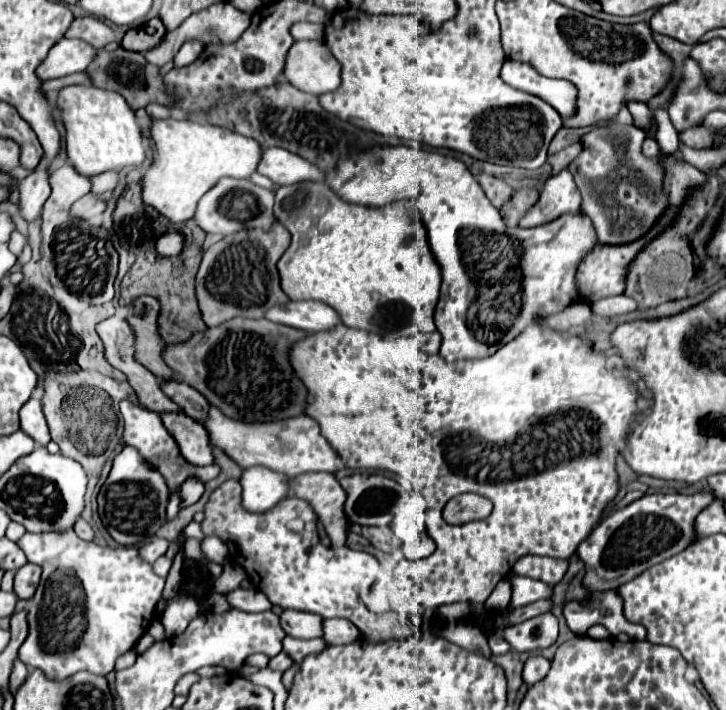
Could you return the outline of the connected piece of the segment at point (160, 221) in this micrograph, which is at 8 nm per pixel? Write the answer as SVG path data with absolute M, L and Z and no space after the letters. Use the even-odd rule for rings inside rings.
M129 182L121 198L117 200L117 208L113 212L113 230L119 236L121 230L121 246L127 248L129 252L135 254L135 262L127 270L125 278L121 280L121 296L119 304L127 306L141 294L149 294L159 300L161 312L159 312L159 334L165 344L169 342L181 342L187 340L191 334L207 328L201 312L197 308L195 300L195 274L201 264L201 244L205 238L205 232L191 220L191 222L181 222L173 224L167 218L163 218L155 208L143 206L141 200L141 190L137 184ZM167 232L179 232L185 236L185 248L181 250L179 256L163 258L155 254L155 242Z

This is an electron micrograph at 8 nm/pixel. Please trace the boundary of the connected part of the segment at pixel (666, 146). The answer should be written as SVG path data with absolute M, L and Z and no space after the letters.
M655 108L653 112L655 124L657 124L657 132L655 132L655 140L659 144L661 154L669 154L669 156L679 156L679 134L675 130L675 126L669 120L669 114L663 108Z

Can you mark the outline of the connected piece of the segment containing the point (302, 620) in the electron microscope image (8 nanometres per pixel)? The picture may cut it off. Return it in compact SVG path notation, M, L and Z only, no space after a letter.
M283 610L281 612L281 628L287 632L287 636L309 640L309 638L321 638L323 636L323 618L311 612L295 612L295 610Z

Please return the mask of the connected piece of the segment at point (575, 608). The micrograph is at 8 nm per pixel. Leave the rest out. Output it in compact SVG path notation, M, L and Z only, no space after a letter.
M615 590L599 592L595 594L587 604L569 602L563 606L563 616L567 620L567 626L575 634L585 634L587 628L601 624L609 630L611 636L617 636L625 632L633 640L645 640L645 628L639 624L627 622L623 616L623 600Z

